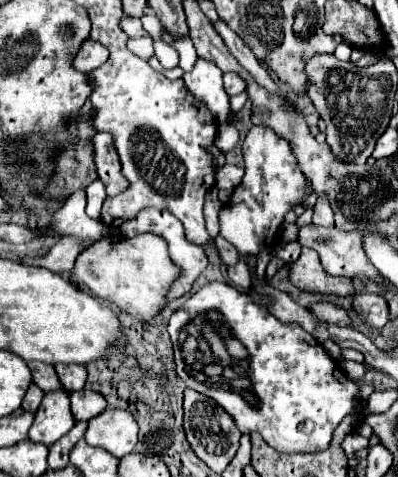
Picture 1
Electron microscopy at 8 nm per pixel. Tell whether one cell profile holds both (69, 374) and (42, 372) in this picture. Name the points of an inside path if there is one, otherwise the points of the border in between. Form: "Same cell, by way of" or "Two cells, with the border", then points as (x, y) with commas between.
Two cells, with the border (54, 366), (59, 381), (63, 384), (63, 387), (65, 387), (65, 391)

